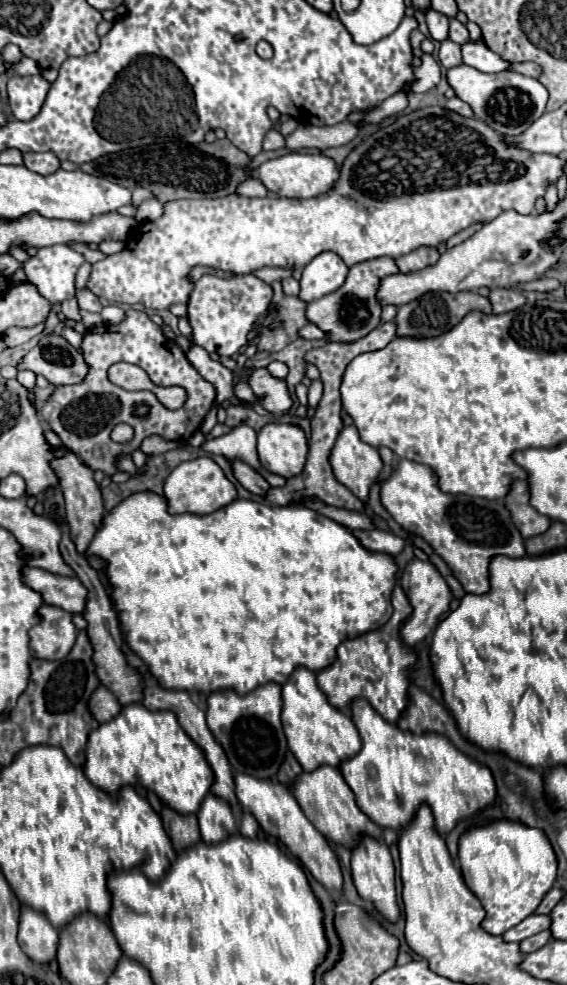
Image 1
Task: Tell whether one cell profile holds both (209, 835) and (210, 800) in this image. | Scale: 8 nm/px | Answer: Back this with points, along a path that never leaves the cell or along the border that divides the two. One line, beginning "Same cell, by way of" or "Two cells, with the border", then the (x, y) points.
Same cell, by way of (204, 823)

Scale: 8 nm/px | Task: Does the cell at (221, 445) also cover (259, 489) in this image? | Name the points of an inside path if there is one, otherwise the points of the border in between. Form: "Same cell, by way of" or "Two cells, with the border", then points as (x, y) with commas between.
Two cells, with the border (228, 460), (240, 459), (243, 463), (247, 463), (247, 465), (250, 465), (267, 480), (270, 487)

